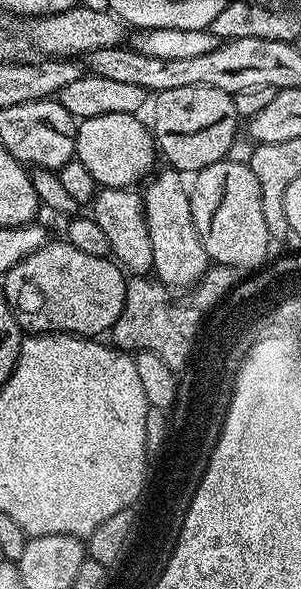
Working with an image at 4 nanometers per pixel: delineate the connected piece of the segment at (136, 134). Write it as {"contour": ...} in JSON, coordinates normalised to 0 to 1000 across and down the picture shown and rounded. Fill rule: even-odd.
{"contour":[[[329,194],[329,200],[259,209],[249,268],[289,282],[289,295],[302,295],[326,316],[439,321],[455,316],[442,312],[465,314],[512,290],[515,239],[468,200],[455,194]]]}

